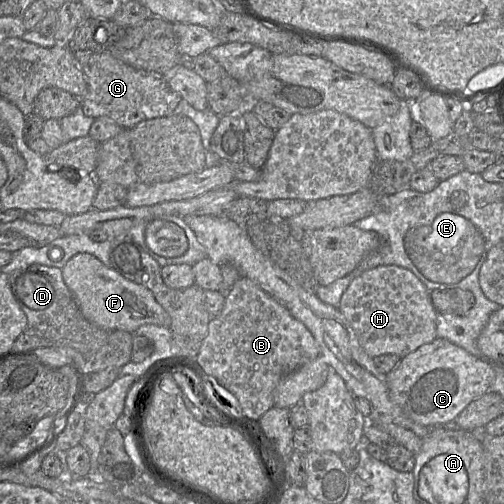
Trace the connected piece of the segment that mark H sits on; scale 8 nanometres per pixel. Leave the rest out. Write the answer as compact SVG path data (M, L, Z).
M380 265L358 273L343 293L338 308L355 332L362 349L371 358L382 354L395 354L402 358L437 338L437 311L430 290L413 272L397 265Z

